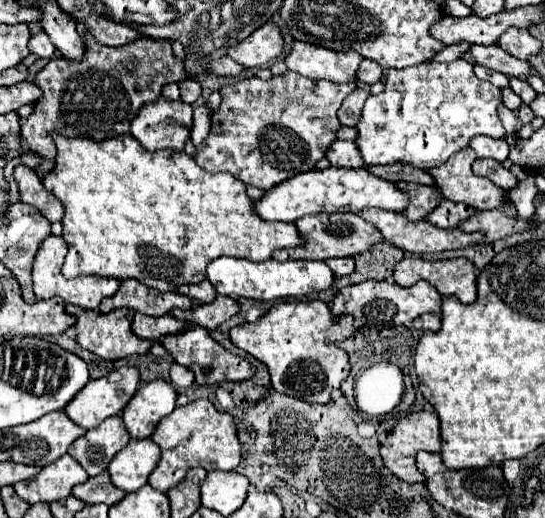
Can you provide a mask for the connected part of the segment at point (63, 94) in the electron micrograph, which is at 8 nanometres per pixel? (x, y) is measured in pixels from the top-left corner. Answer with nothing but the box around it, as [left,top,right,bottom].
[20,34,184,158]

